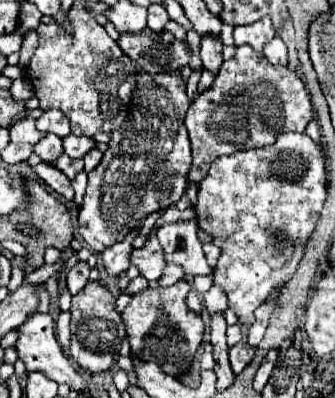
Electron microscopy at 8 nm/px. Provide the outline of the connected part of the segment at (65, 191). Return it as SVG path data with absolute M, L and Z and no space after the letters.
M40 163L40 165L34 167L34 171L36 171L36 175L42 177L44 183L50 185L58 195L62 195L62 197L66 197L68 201L72 201L74 189L72 189L72 185L70 185L70 179L66 179L66 175L62 175L62 171L58 171L58 169L56 169L54 165L50 165L50 163Z

